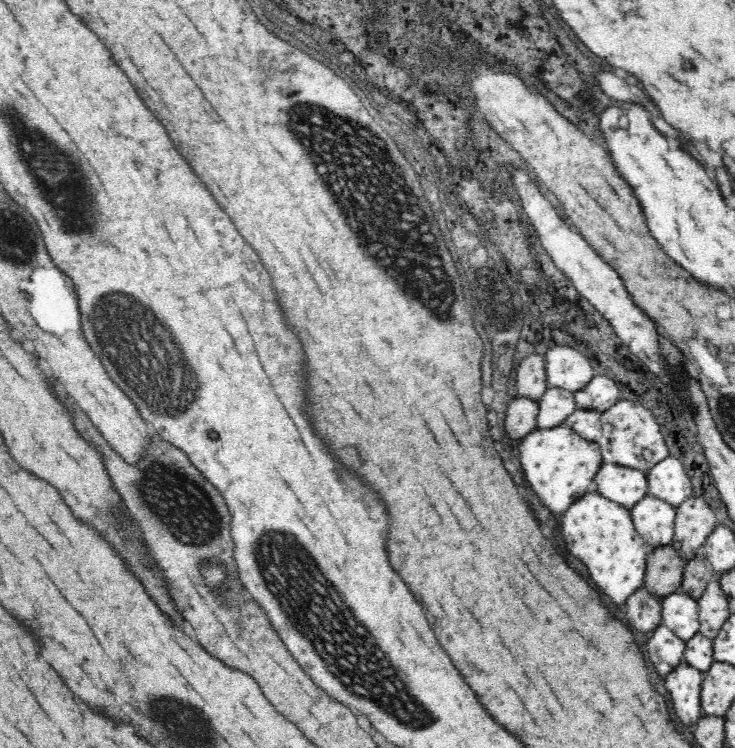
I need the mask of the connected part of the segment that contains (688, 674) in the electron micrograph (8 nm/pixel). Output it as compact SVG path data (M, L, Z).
M685 661L665 677L666 690L674 702L674 710L678 718L694 726L704 715L701 707L702 680L704 674Z

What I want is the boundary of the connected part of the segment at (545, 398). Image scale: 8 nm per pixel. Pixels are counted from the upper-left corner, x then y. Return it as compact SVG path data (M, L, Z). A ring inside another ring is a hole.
M552 386L547 387L537 403L539 413L536 422L542 430L563 425L566 418L577 409L573 393Z

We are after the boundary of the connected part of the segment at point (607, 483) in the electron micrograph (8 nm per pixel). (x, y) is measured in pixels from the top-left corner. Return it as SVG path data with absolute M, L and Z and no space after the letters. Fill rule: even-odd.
M605 462L593 480L594 490L629 511L648 495L647 488L647 473Z

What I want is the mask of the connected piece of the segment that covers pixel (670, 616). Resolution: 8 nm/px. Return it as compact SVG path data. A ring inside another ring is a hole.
M677 592L671 596L660 599L662 604L661 624L671 632L688 643L696 634L699 634L698 602Z

